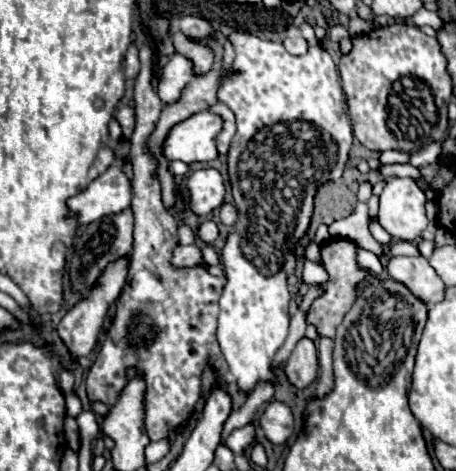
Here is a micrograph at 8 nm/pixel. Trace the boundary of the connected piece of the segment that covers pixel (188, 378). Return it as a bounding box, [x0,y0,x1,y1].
[86,42,228,442]

